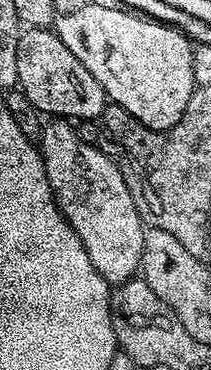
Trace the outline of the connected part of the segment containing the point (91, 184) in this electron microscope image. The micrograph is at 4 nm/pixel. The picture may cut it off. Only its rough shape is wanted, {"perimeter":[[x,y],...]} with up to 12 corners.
{"perimeter":[[43,123],[54,201],[92,266],[139,275],[148,228],[73,123]]}

